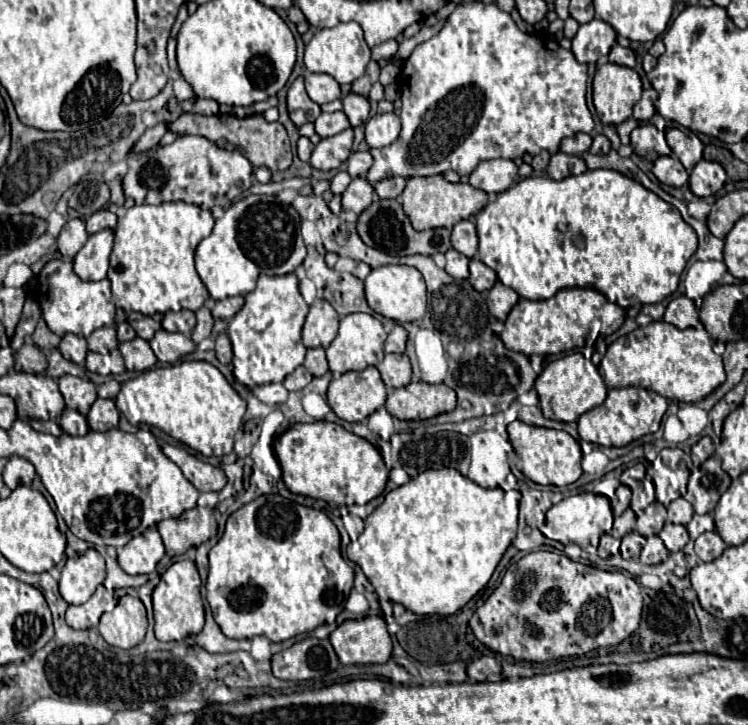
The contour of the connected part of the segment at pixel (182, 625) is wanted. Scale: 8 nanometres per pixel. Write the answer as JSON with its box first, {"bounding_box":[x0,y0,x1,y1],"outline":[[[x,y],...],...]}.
{"bounding_box":[153,561,203,641],"outline":[[[177,561],[163,575],[153,591],[153,611],[155,611],[155,637],[159,641],[181,641],[189,635],[197,635],[203,629],[203,599],[199,593],[201,579],[193,561]]]}

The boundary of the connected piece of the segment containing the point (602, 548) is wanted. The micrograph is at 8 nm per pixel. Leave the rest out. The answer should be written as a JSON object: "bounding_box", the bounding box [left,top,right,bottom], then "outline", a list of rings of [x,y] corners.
{"bounding_box":[598,534,621,558],"outline":[[[604,534],[600,538],[598,545],[598,555],[601,558],[607,558],[609,556],[619,553],[621,541],[614,538],[610,534]]]}

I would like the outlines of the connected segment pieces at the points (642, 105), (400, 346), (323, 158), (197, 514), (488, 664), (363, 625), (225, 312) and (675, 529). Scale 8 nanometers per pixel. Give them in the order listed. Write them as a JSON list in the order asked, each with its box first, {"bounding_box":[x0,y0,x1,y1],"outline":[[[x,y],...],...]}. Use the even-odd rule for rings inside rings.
[{"bounding_box":[633,89,657,121],"outline":[[[655,89],[643,91],[641,101],[639,101],[639,103],[635,105],[635,109],[633,109],[633,117],[635,117],[637,121],[649,121],[649,119],[655,115],[655,99],[657,99]]]},{"bounding_box":[385,325,407,353],"outline":[[[395,325],[385,341],[385,353],[405,353],[407,331],[401,325]]]},{"bounding_box":[311,129,353,171],"outline":[[[345,129],[343,133],[337,133],[335,137],[325,137],[321,143],[315,147],[311,155],[311,165],[321,171],[331,171],[339,169],[343,161],[351,155],[351,145],[353,145],[353,129]]]},{"bounding_box":[157,507,217,555],"outline":[[[195,507],[181,517],[163,519],[157,529],[163,537],[165,549],[181,555],[189,547],[197,547],[203,541],[217,535],[217,523],[212,509],[208,507]]]},{"bounding_box":[467,657,501,681],"outline":[[[479,657],[467,665],[467,675],[473,681],[489,681],[493,675],[499,675],[501,667],[495,657]]]},{"bounding_box":[329,615,391,665],"outline":[[[381,615],[343,621],[329,639],[343,665],[387,663],[391,657],[391,637]]]},{"bounding_box":[211,295,245,321],"outline":[[[241,295],[237,297],[227,297],[227,299],[221,299],[221,301],[215,301],[215,307],[211,309],[211,315],[215,319],[223,319],[223,321],[229,321],[241,307],[243,307],[245,299]]]},{"bounding_box":[659,523,689,553],"outline":[[[665,523],[665,527],[663,527],[663,531],[659,533],[659,537],[661,537],[661,541],[665,543],[665,547],[667,547],[671,553],[683,549],[683,545],[687,545],[687,541],[689,541],[687,529],[685,529],[683,525],[673,525],[673,523]]]}]

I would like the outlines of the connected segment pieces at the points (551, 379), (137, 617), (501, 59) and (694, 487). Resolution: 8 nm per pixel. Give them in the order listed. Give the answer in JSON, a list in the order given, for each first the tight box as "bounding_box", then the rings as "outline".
[{"bounding_box":[535,353,607,421],"outline":[[[569,353],[557,361],[551,361],[535,381],[539,393],[539,407],[547,419],[577,421],[585,411],[601,405],[607,397],[607,387],[599,375],[598,366],[585,359],[581,353]]]},{"bounding_box":[97,595,147,649],"outline":[[[125,595],[118,600],[117,607],[111,613],[103,613],[97,625],[101,637],[121,649],[131,649],[147,631],[147,613],[141,599]]]},{"bounding_box":[367,3,595,185],"outline":[[[459,3],[443,29],[425,43],[419,43],[403,63],[399,73],[403,101],[401,135],[387,147],[371,149],[375,163],[367,179],[375,185],[385,177],[443,175],[449,169],[459,175],[469,175],[477,163],[485,159],[517,159],[523,157],[523,153],[537,155],[543,149],[553,155],[559,151],[563,137],[591,133],[595,127],[585,103],[585,85],[587,65],[579,63],[573,53],[563,49],[555,39],[523,33],[511,15],[495,3]]]},{"bounding_box":[687,457,731,513],"outline":[[[709,457],[697,471],[691,473],[687,485],[687,501],[691,501],[695,513],[711,513],[719,497],[727,491],[731,477],[721,469],[719,457]]]}]

